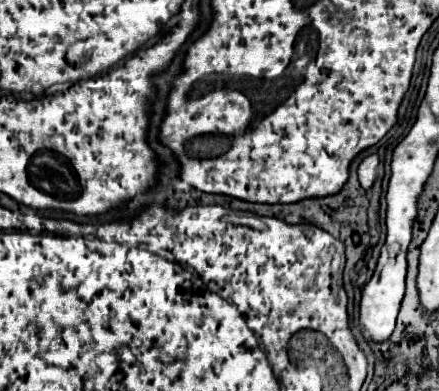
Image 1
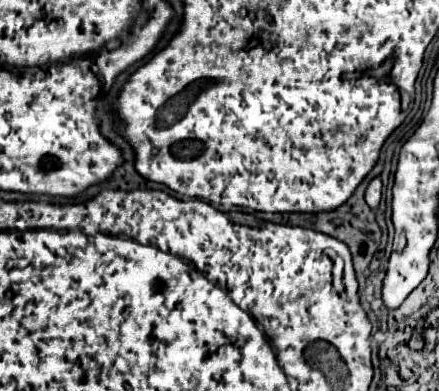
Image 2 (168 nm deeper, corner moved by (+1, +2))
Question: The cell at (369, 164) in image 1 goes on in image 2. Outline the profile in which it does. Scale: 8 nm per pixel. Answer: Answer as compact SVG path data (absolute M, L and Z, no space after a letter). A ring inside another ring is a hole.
M376 177L376 179L370 181L370 185L368 185L368 189L366 189L366 203L370 205L372 211L378 209L380 197L382 197L382 181Z

